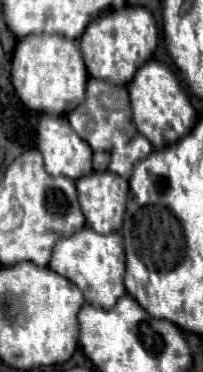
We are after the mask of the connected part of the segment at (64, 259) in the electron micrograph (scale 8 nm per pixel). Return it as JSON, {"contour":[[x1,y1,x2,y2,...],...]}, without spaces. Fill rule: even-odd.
{"contour":[[85,226,81,232,69,238,59,238,49,262,49,268,57,274,69,278,79,286,85,300,95,308,113,308,115,302,125,294,123,274,125,274,125,250,123,236,119,232,99,234,93,228]]}

